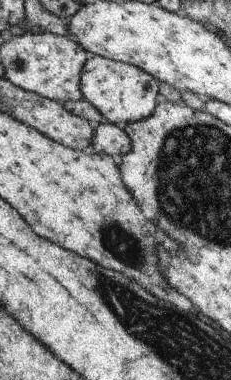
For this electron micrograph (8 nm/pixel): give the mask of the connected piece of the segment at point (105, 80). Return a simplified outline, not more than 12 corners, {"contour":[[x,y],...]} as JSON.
{"contour":[[95,56],[83,98],[107,122],[150,118],[158,81],[133,64]]}

